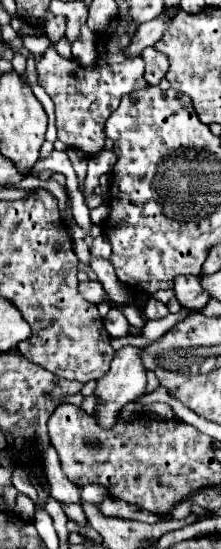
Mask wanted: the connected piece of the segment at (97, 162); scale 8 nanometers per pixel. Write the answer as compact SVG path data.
M102 150L100 154L88 158L88 178L86 178L86 192L84 192L84 196L88 196L88 194L94 192L94 188L98 186L98 178L102 174L112 172L116 160L118 158L116 158L114 150Z

